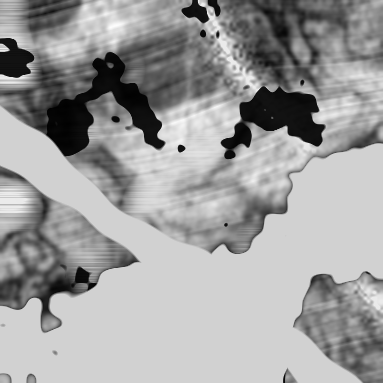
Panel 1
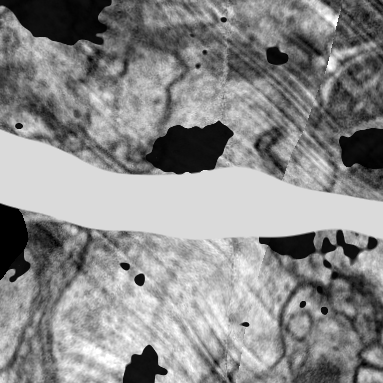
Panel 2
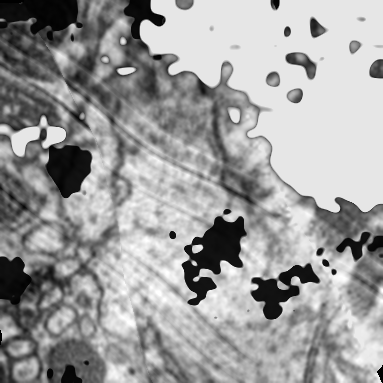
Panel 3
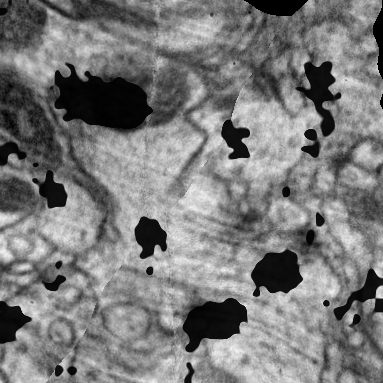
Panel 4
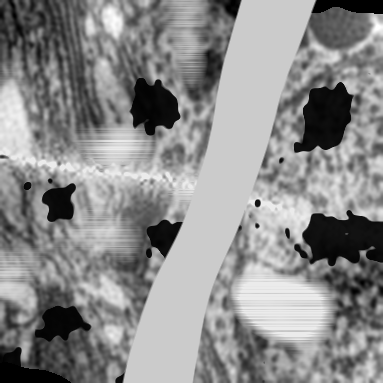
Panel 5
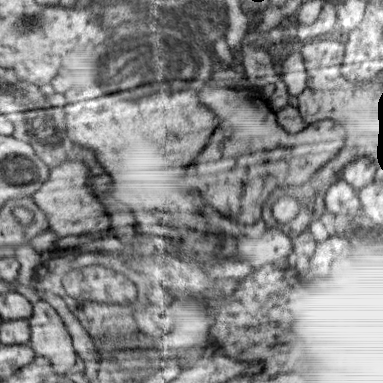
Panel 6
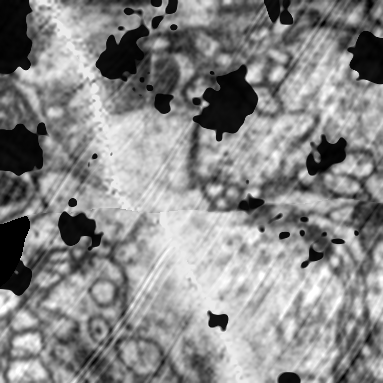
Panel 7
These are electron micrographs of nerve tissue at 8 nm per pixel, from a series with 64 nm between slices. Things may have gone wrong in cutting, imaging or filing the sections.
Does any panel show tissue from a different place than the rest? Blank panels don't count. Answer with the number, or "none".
5

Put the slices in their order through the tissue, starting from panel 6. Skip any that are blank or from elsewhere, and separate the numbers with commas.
6, 1, 4, 7, 2, 3

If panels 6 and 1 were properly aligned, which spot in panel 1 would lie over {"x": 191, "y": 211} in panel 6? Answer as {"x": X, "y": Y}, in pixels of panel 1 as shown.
{"x": 216, "y": 209}

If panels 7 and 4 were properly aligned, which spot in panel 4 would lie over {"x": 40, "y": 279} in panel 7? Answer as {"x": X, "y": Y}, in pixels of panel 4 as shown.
{"x": 0, "y": 292}

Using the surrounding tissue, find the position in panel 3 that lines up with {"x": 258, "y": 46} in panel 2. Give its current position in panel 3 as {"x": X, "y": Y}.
{"x": 121, "y": 57}

